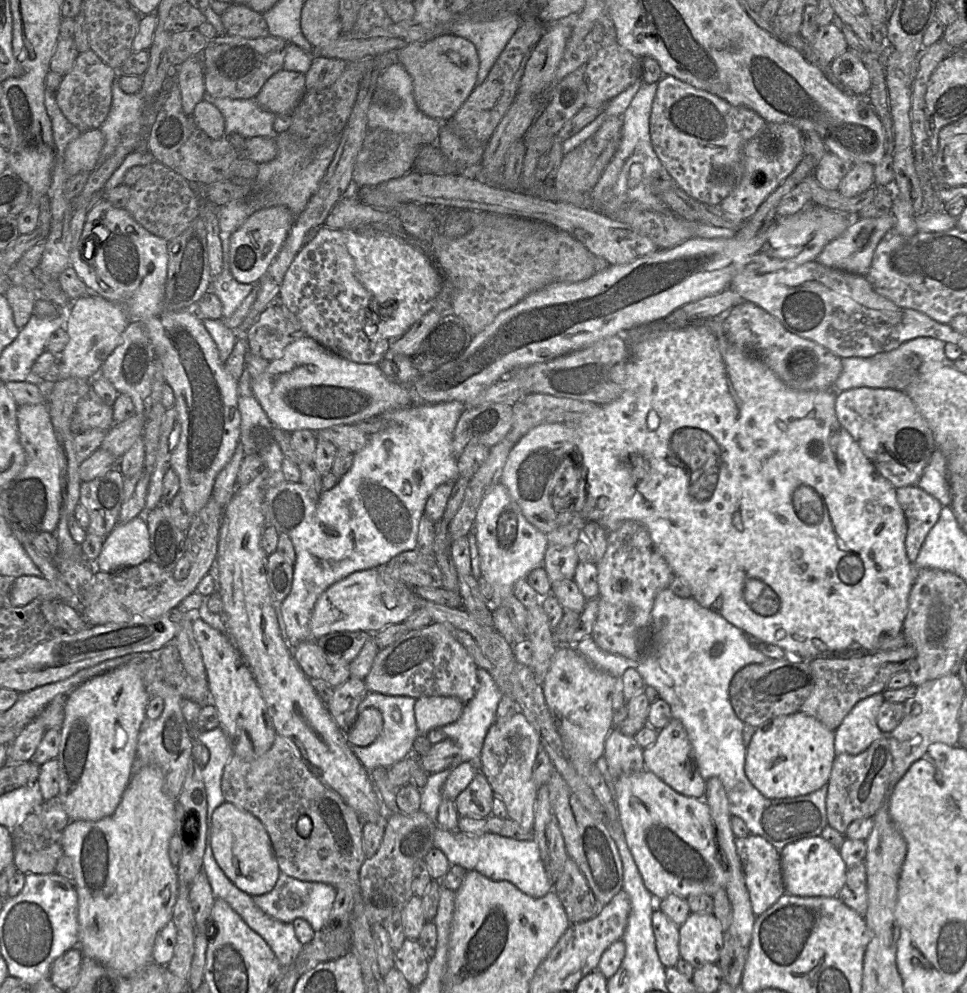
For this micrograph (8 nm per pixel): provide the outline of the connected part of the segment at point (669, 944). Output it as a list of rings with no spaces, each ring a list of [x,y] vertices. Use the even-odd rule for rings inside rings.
[[[656,908],[652,914],[652,927],[660,961],[666,968],[675,967],[680,959],[680,926]]]

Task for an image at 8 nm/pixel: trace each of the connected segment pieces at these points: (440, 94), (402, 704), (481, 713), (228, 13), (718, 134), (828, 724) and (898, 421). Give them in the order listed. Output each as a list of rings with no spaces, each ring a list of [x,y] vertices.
[[[442,34],[429,41],[414,43],[397,51],[397,61],[413,82],[416,104],[425,115],[444,123],[451,119],[476,87],[479,58],[469,40]]]
[[[369,692],[358,706],[358,715],[369,707],[378,709],[383,716],[383,729],[377,739],[368,746],[352,746],[352,751],[362,765],[372,771],[376,768],[389,768],[410,755],[413,743],[418,737],[414,706],[416,699],[409,696],[390,696]]]
[[[478,667],[477,669],[478,688],[474,697],[464,704],[461,716],[454,723],[445,725],[440,728],[446,734],[447,738],[456,741],[460,747],[460,754],[455,766],[465,761],[470,761],[475,764],[479,762],[485,737],[490,727],[496,721],[496,711],[502,693],[490,673]]]
[[[231,5],[221,15],[221,20],[228,36],[245,39],[269,36],[268,25],[263,15],[245,5]]]
[[[663,76],[652,104],[650,136],[659,160],[689,196],[720,205],[741,181],[745,145],[766,123],[747,107],[732,105],[673,76]]]
[[[910,645],[898,649],[866,653],[850,658],[815,658],[809,661],[815,686],[799,711],[819,720],[826,728],[835,731],[851,709],[869,696],[883,692],[891,677],[906,670],[915,650]]]
[[[868,387],[838,391],[835,412],[865,456],[896,489],[917,485],[936,444],[932,429],[904,391]]]

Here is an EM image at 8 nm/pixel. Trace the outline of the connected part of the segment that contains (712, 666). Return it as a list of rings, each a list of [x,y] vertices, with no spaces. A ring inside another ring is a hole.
[[[668,587],[662,589],[656,595],[653,609],[652,609],[651,620],[652,620],[652,629],[653,629],[652,644],[649,649],[648,655],[644,656],[642,659],[632,660],[618,654],[604,651],[597,646],[597,644],[594,642],[591,636],[583,638],[574,647],[577,650],[577,652],[580,653],[583,657],[585,657],[592,665],[608,672],[609,674],[613,675],[614,677],[618,679],[620,679],[620,677],[623,675],[626,669],[628,668],[635,669],[643,678],[644,683],[647,686],[651,686],[657,690],[657,692],[660,695],[660,698],[669,704],[671,708],[672,718],[679,720],[683,724],[688,734],[690,743],[694,749],[698,769],[700,771],[701,776],[704,778],[704,780],[708,780],[711,777],[718,777],[721,780],[728,798],[729,812],[731,816],[740,817],[745,822],[751,834],[763,837],[765,840],[771,843],[779,852],[781,852],[781,850],[790,843],[796,842],[803,838],[819,836],[821,832],[823,831],[823,829],[828,825],[827,813],[826,813],[827,784],[810,794],[801,795],[797,797],[790,797],[790,798],[769,799],[763,796],[752,785],[752,783],[749,781],[749,779],[747,778],[745,774],[745,759],[746,759],[747,746],[743,742],[744,723],[737,717],[737,715],[735,714],[733,710],[733,707],[731,705],[730,698],[729,698],[729,686],[735,673],[738,672],[743,667],[749,664],[765,663],[765,662],[768,662],[769,660],[779,660],[779,659],[769,659],[762,652],[753,648],[748,642],[747,636],[743,633],[743,631],[737,628],[736,626],[732,625],[731,623],[729,623],[720,614],[701,606],[693,597],[682,598],[677,596]]]

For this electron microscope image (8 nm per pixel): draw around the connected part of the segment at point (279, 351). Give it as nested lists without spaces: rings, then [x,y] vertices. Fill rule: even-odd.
[[[280,297],[267,305],[246,333],[250,352],[269,362],[280,359],[289,344],[304,336],[301,323]]]

